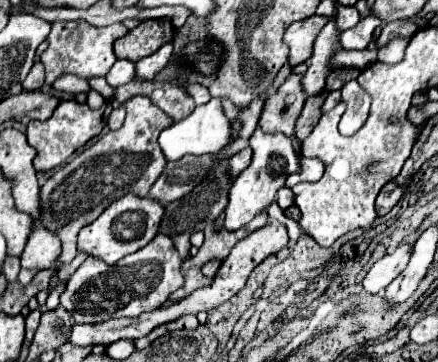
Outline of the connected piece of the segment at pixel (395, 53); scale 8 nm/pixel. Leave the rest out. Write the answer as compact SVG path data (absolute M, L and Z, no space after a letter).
M397 36L393 40L389 40L385 46L381 46L377 50L377 60L385 60L389 64L397 64L403 60L405 56L405 48L409 44L411 38L403 38L403 36Z

